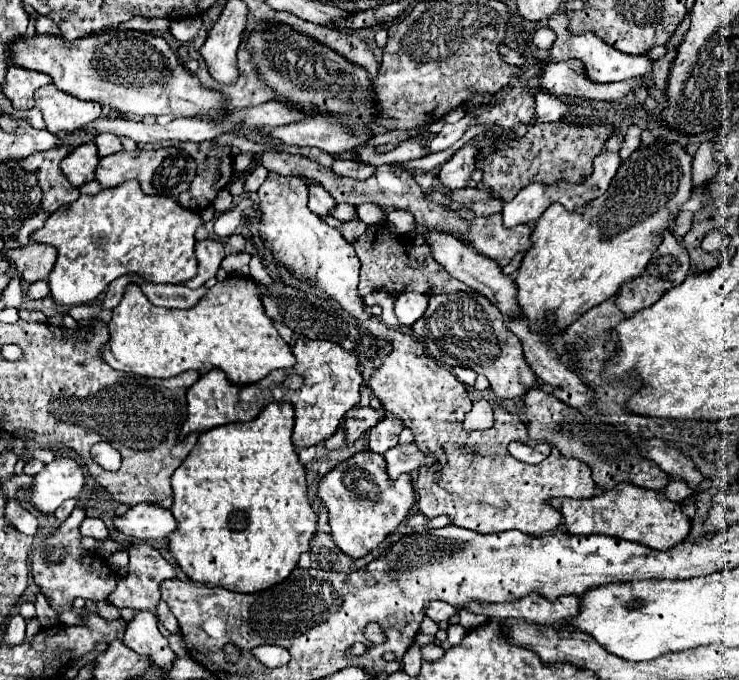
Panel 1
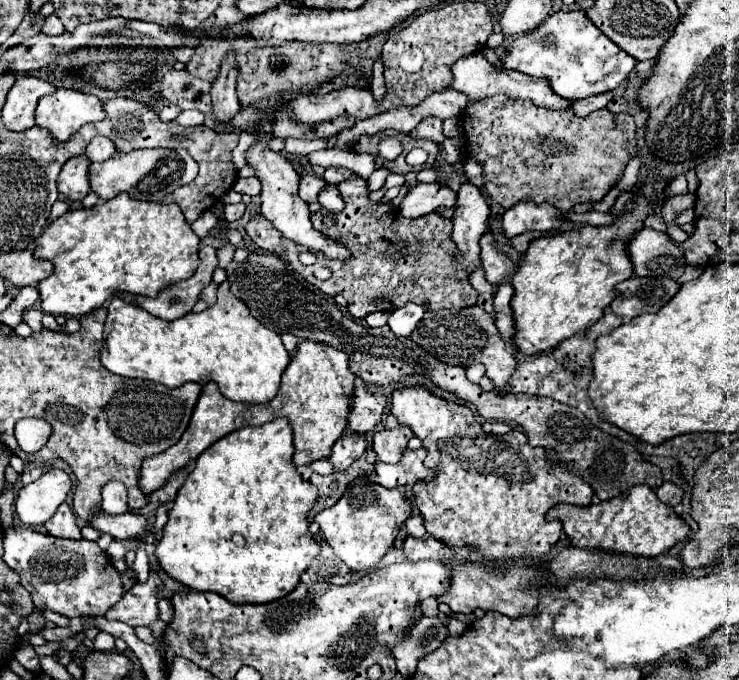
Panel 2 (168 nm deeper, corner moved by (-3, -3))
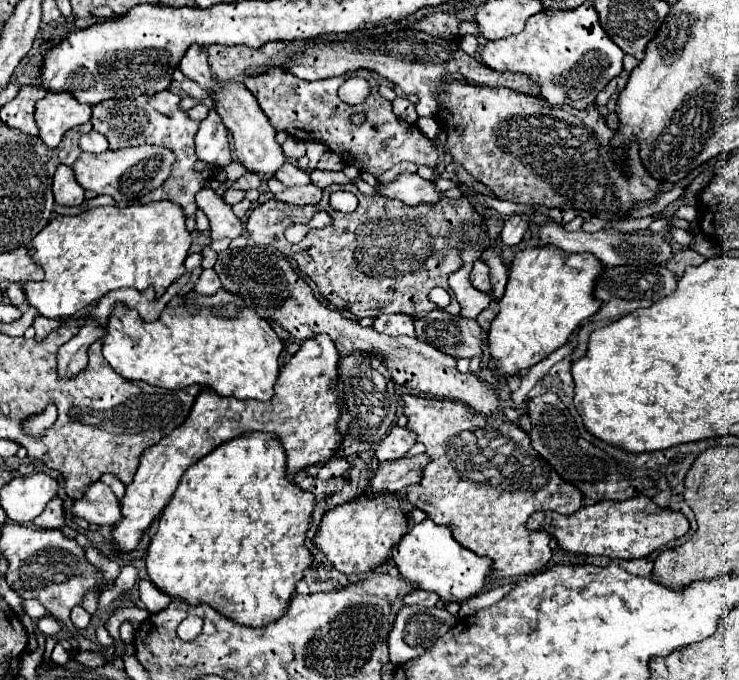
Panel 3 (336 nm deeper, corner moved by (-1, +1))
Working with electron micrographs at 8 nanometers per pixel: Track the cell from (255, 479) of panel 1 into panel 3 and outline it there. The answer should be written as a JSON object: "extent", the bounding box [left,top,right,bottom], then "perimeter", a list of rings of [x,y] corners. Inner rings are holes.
{"extent":[146,431,314,627],"perimeter":[[[252,431],[230,439],[182,475],[146,553],[148,579],[168,595],[208,603],[236,623],[262,627],[284,615],[296,581],[304,577],[304,569],[314,559],[304,543],[312,507],[314,495],[286,479],[286,453],[276,435]]]}

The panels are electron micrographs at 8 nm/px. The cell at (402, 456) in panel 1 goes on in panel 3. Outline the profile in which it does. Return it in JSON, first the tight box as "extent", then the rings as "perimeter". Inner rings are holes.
{"extent":[370,455,428,493],"perimeter":[[[416,455],[416,457],[400,457],[394,461],[384,461],[374,471],[370,489],[372,493],[398,493],[400,489],[406,489],[410,485],[418,485],[422,479],[422,469],[428,463],[428,455]]]}

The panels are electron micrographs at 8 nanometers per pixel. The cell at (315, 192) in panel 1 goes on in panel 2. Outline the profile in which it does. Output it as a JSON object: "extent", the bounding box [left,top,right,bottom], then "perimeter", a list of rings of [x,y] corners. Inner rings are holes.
{"extent":[298,173,326,203],"perimeter":[[[302,173],[302,175],[300,175],[300,189],[298,189],[298,193],[300,193],[300,197],[302,197],[306,203],[310,203],[310,201],[316,201],[316,197],[318,197],[318,193],[320,193],[320,189],[322,189],[324,185],[326,185],[324,179],[320,179],[320,177],[316,177],[316,175]]]}

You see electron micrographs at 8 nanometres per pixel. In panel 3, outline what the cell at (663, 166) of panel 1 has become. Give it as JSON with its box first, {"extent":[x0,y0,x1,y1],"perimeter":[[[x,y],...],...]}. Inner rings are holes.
{"extent":[488,245,604,377],"perimeter":[[[554,245],[518,251],[506,293],[498,303],[500,313],[488,331],[490,355],[498,361],[494,373],[500,377],[524,373],[562,347],[582,321],[596,315],[600,303],[594,297],[594,287],[602,271],[604,265],[590,253],[566,253]]]}

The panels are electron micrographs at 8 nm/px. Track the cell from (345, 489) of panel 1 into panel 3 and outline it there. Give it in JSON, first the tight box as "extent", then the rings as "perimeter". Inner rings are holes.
{"extent":[314,495,408,575],"perimeter":[[[358,495],[352,501],[324,513],[322,523],[314,535],[314,545],[326,553],[326,557],[338,571],[352,575],[376,569],[380,563],[384,563],[394,543],[398,543],[398,539],[402,539],[406,531],[408,521],[400,509],[396,495]]]}

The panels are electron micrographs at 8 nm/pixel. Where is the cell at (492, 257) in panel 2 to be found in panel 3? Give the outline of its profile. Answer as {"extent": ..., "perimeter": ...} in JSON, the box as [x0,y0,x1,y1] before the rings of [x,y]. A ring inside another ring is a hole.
{"extent":[470,259,490,293],"perimeter":[[[476,259],[474,261],[474,269],[472,269],[472,273],[470,273],[470,281],[474,283],[474,287],[478,287],[480,291],[484,291],[484,293],[490,293],[490,275],[488,275],[488,267],[486,267],[486,263],[482,261],[482,259]]]}

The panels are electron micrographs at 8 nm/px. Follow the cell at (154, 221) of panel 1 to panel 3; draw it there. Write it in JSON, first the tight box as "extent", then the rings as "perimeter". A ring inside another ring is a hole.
{"extent":[22,201,192,319],"perimeter":[[[154,201],[154,203],[130,203],[124,207],[94,207],[82,215],[56,215],[28,245],[30,255],[34,261],[44,269],[46,277],[42,281],[26,281],[22,283],[26,299],[32,307],[38,309],[40,315],[50,319],[70,317],[86,305],[96,303],[108,291],[120,287],[134,287],[144,291],[146,287],[154,287],[158,295],[162,295],[172,281],[186,273],[184,259],[192,245],[192,233],[184,225],[186,215],[182,213],[180,205],[170,201]]]}

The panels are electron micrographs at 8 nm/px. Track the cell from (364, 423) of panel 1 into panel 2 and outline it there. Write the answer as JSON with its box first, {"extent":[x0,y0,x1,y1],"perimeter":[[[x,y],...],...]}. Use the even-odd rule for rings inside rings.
{"extent":[328,435,366,473],"perimeter":[[[344,435],[336,441],[336,445],[332,447],[332,455],[328,457],[334,473],[338,471],[346,471],[356,459],[360,459],[366,451],[366,441],[362,435]]]}

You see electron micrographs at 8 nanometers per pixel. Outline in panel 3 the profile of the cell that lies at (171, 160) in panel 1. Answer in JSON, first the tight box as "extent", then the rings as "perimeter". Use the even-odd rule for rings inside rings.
{"extent":[72,145,176,205],"perimeter":[[[138,145],[132,149],[118,149],[118,151],[104,151],[100,155],[82,153],[78,161],[72,165],[76,181],[98,195],[106,193],[114,197],[118,205],[138,201],[142,195],[150,193],[152,189],[162,187],[162,183],[172,175],[172,165],[176,163],[174,151],[158,145]]]}

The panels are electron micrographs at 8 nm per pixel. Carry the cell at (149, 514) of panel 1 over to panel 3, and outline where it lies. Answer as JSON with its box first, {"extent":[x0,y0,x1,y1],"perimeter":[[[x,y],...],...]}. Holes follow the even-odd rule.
{"extent":[72,481,122,525],"perimeter":[[[102,481],[88,487],[88,493],[74,503],[72,513],[94,525],[116,525],[122,521],[120,501],[116,501],[110,487],[106,487]]]}

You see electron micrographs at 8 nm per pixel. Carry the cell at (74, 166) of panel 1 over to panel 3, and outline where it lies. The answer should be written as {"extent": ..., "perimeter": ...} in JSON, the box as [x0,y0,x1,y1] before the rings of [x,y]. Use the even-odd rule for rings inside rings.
{"extent":[52,165,84,205],"perimeter":[[[68,165],[56,169],[52,191],[58,205],[80,205],[84,201],[84,189],[76,183],[74,171]]]}

